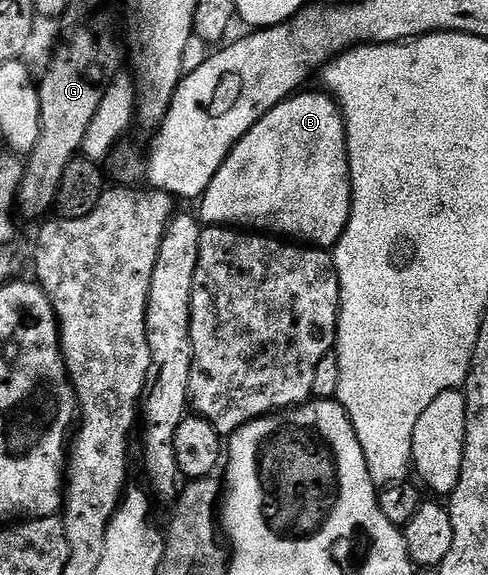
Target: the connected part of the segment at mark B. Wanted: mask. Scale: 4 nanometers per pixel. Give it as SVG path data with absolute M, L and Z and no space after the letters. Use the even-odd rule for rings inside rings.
M300 91L282 101L277 107L273 107L247 134L236 143L231 154L225 159L225 163L213 175L209 187L203 192L201 204L197 210L197 216L207 227L259 227L263 225L262 232L267 235L278 235L283 239L298 239L308 246L316 249L334 250L336 243L341 239L345 227L349 223L351 214L351 168L349 167L349 155L347 154L347 124L343 121L343 110L339 108L339 102L334 96L326 92L307 93Z

